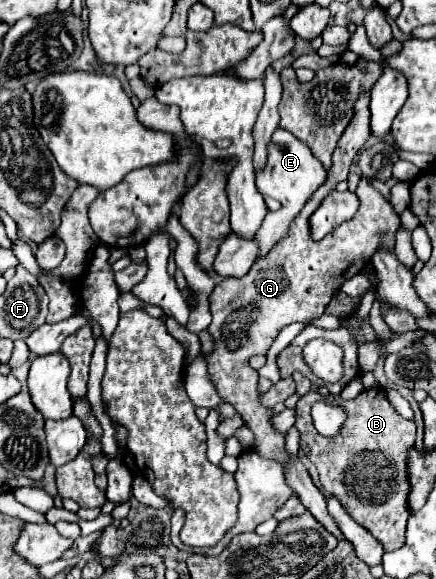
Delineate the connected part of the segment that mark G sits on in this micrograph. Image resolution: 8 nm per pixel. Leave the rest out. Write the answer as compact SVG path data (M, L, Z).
M361 92L353 106L353 118L333 152L333 166L329 168L329 180L313 194L313 200L305 204L297 220L293 220L289 234L271 248L265 260L257 260L257 264L253 264L251 270L241 280L223 280L215 286L215 290L211 292L213 322L207 328L215 338L215 352L211 356L205 356L205 360L209 362L211 380L219 396L241 414L247 428L255 434L253 450L257 450L257 454L263 458L277 460L283 464L285 480L289 488L299 496L301 504L339 540L343 538L343 534L327 512L325 496L311 482L311 476L303 466L303 462L287 454L285 436L279 430L275 430L271 424L273 410L265 408L259 400L259 390L257 390L259 376L253 368L249 368L249 358L253 354L267 352L273 340L277 338L277 334L285 326L293 322L309 322L311 318L319 318L325 312L333 294L339 290L341 282L345 278L353 278L355 274L361 272L363 266L369 264L369 256L373 256L373 248L377 248L377 244L389 244L389 248L395 246L395 230L399 226L399 214L393 210L391 202L383 198L381 192L374 189L366 178L360 180L355 191L360 201L359 212L355 214L355 218L341 224L319 242L309 238L311 212L315 212L319 202L331 190L335 190L335 184L339 184L341 180L347 180L349 166L353 164L355 156L365 146L365 142L369 140L371 136L369 118L371 118L369 92Z

